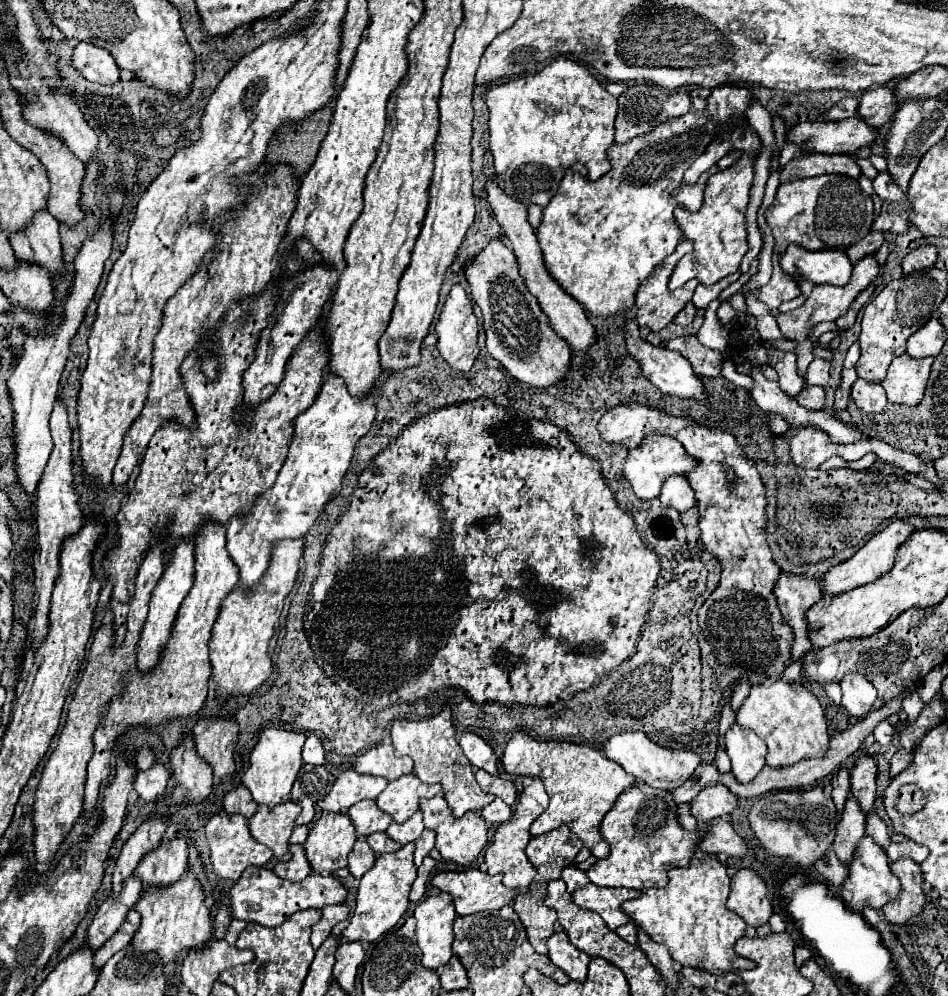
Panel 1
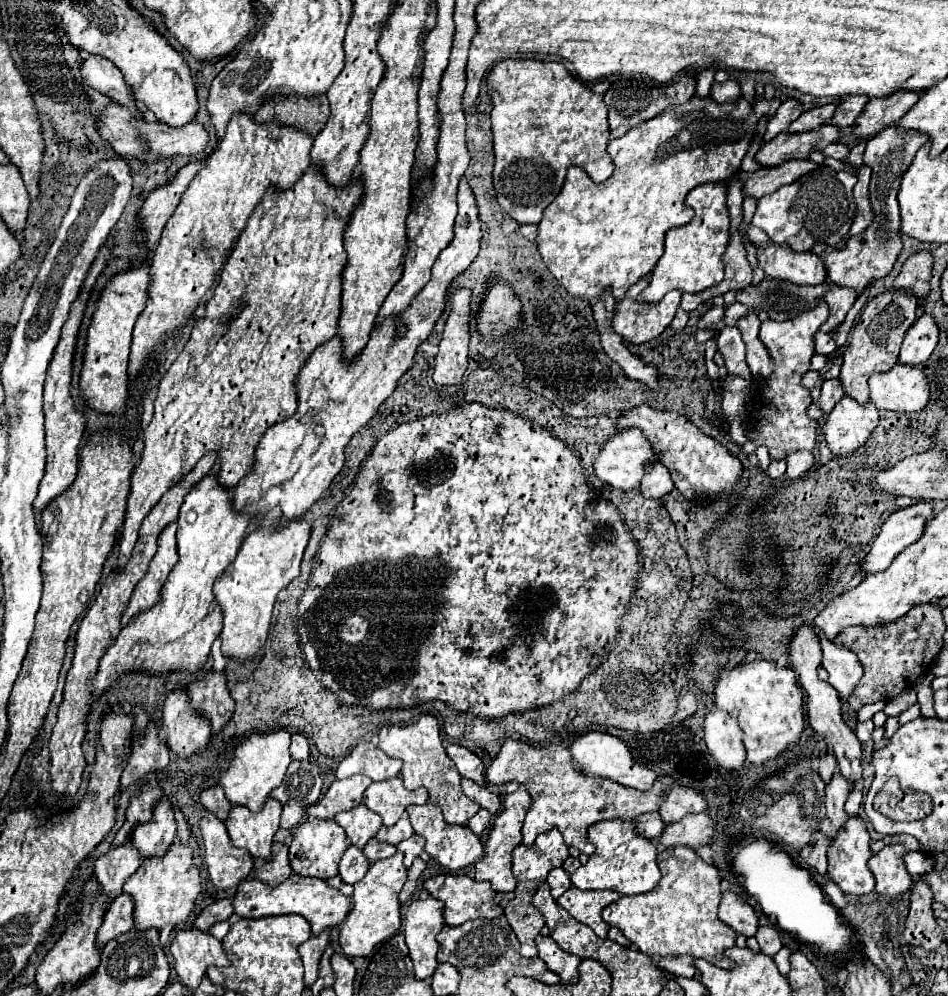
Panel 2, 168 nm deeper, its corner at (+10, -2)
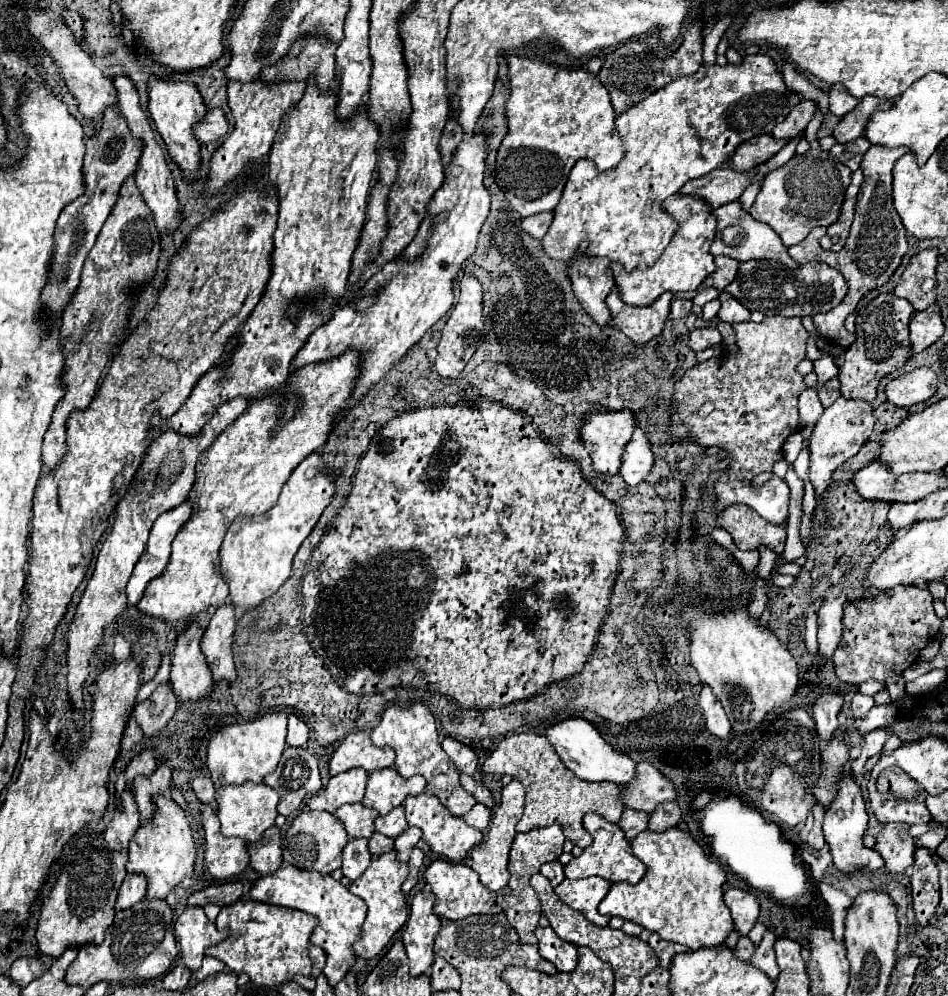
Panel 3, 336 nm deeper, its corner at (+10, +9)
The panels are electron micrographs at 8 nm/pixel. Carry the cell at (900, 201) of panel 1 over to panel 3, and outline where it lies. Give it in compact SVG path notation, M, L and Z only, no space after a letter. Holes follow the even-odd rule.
M856 170L852 174L852 182L846 190L846 198L842 202L842 214L838 216L838 222L834 222L832 226L828 226L828 232L820 238L820 246L824 250L832 250L832 252L838 252L842 250L846 238L848 238L848 230L852 226L852 218L854 218L854 204L856 204L856 194L860 190L860 184L862 184L862 170Z

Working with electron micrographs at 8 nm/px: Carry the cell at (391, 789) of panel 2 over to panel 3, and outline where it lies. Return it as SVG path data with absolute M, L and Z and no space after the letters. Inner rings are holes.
M394 768L374 770L368 778L366 794L362 804L378 810L382 816L392 808L400 806L406 796L417 796L425 791L426 780L421 775L415 775L410 780L404 780Z

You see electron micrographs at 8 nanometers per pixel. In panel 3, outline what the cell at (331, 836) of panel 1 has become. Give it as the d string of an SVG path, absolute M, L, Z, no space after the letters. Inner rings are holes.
M300 812L288 826L282 840L284 864L292 864L300 870L314 870L322 874L332 874L342 866L342 850L348 844L348 834L342 822L330 812Z

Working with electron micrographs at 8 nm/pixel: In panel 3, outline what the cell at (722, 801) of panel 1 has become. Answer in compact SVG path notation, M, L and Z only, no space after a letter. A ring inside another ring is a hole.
M648 762L636 764L634 782L622 786L624 808L652 812L658 804L676 798L674 786Z

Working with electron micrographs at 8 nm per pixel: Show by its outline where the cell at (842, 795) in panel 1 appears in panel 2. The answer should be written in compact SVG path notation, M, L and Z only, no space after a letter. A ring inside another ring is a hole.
M822 755L820 757L820 769L818 769L818 773L820 773L820 777L822 777L822 781L826 785L832 781L834 771L836 771L836 759L830 757L830 755Z

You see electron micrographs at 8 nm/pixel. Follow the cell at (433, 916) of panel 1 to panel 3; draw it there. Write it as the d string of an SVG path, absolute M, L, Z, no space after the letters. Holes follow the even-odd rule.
M418 892L410 906L410 918L404 928L404 948L410 960L410 974L426 974L434 962L434 938L440 930L440 918L432 912L434 906L432 892Z

